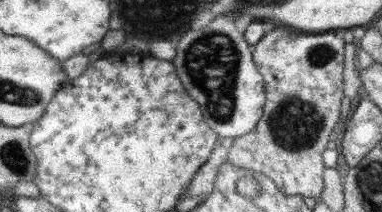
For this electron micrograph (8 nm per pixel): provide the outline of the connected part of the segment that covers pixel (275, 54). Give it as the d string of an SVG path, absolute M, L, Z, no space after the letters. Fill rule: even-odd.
M279 26L253 46L252 58L265 83L265 111L253 131L234 138L229 162L264 173L287 195L320 195L326 168L323 153L341 119L345 44L333 33L315 35Z

